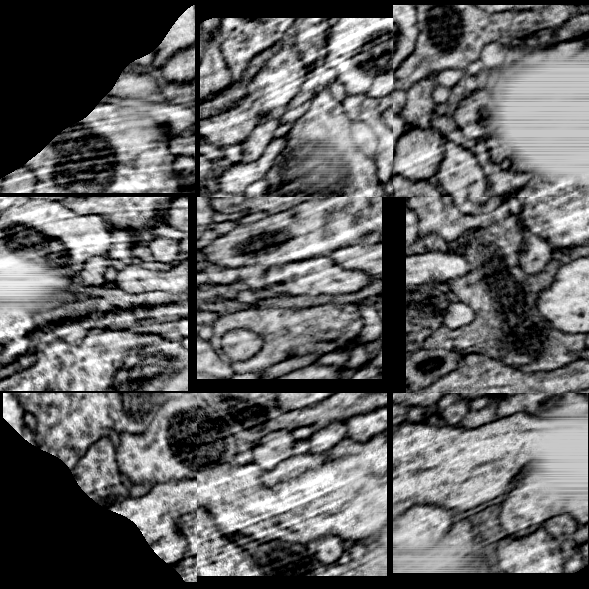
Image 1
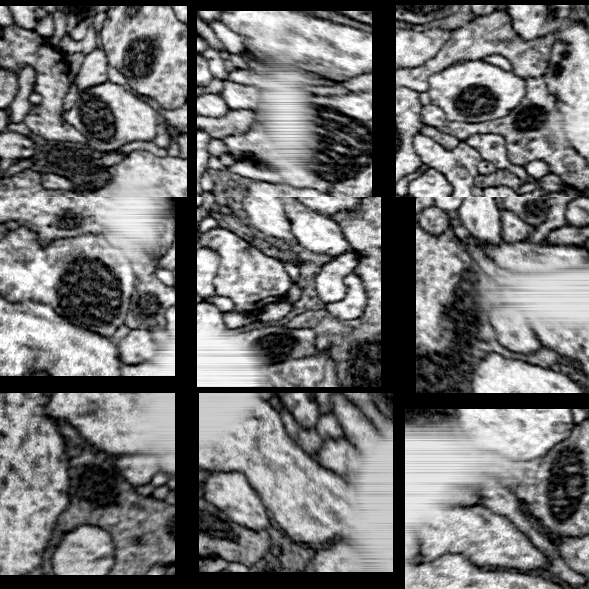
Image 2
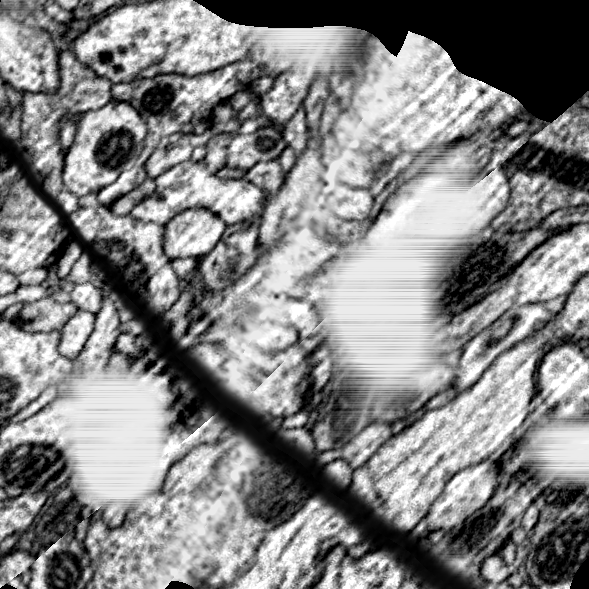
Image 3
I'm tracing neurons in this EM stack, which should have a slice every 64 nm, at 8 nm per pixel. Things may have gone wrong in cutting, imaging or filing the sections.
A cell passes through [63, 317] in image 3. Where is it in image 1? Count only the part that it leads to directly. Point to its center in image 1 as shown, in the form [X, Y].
[185, 165]

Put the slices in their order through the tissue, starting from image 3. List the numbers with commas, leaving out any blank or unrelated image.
3, 2, 1

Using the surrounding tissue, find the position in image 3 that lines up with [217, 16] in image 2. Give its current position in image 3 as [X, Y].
[4, 276]

